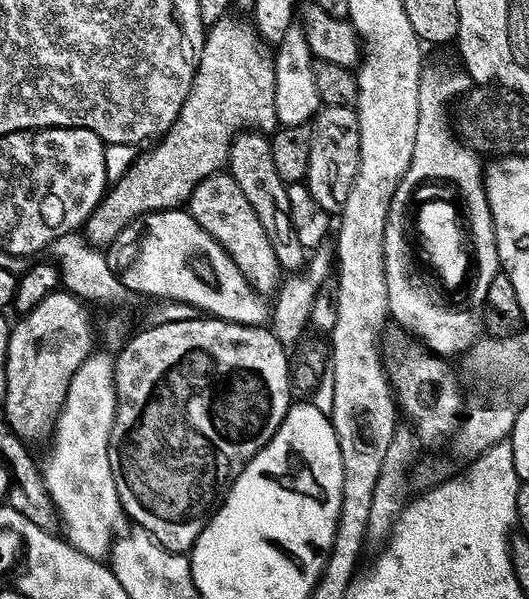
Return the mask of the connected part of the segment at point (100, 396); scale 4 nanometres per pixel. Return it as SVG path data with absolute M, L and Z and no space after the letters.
M92 354L71 380L67 401L53 429L51 453L41 460L41 471L50 503L59 507L67 543L84 555L96 558L106 557L111 552L117 536L115 532L129 524L109 462L114 421L115 365L111 356Z

